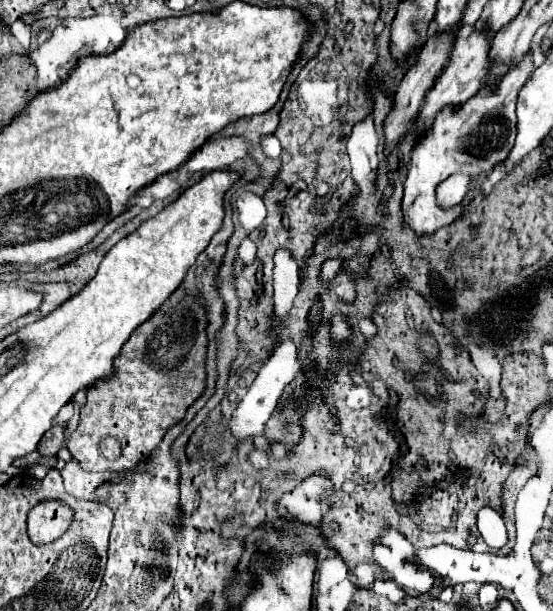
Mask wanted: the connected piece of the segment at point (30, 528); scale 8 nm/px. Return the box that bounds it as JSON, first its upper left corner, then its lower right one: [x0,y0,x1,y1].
[27,499,73,543]

